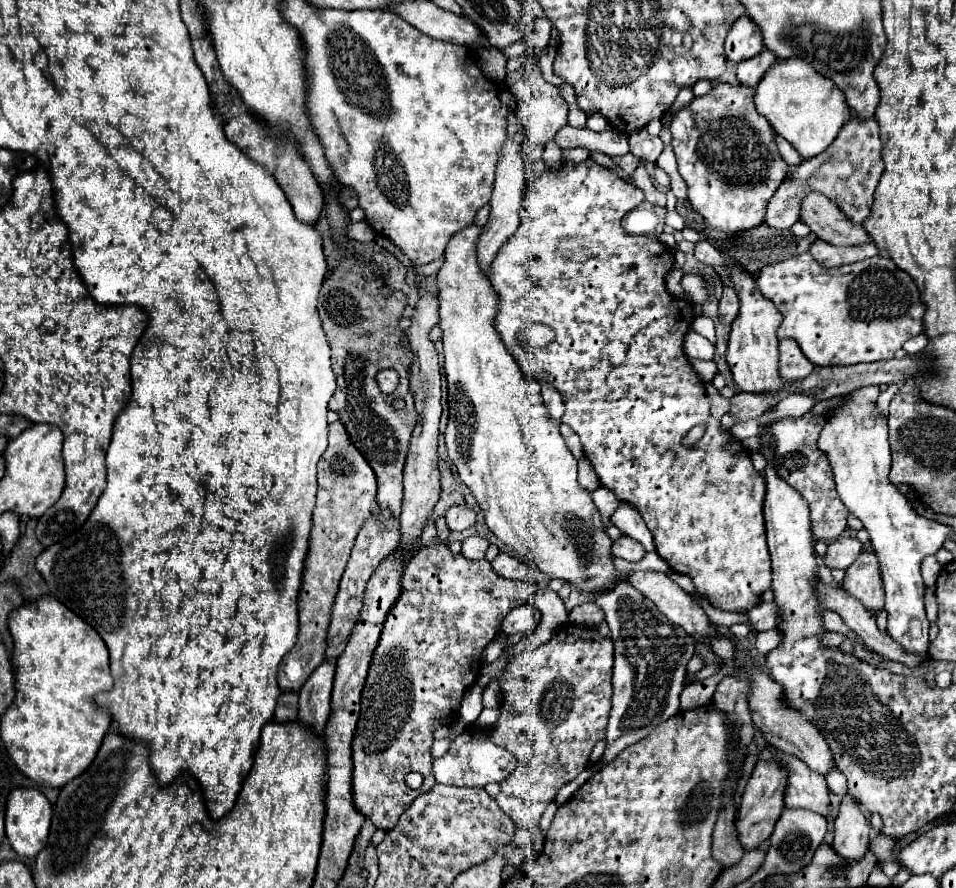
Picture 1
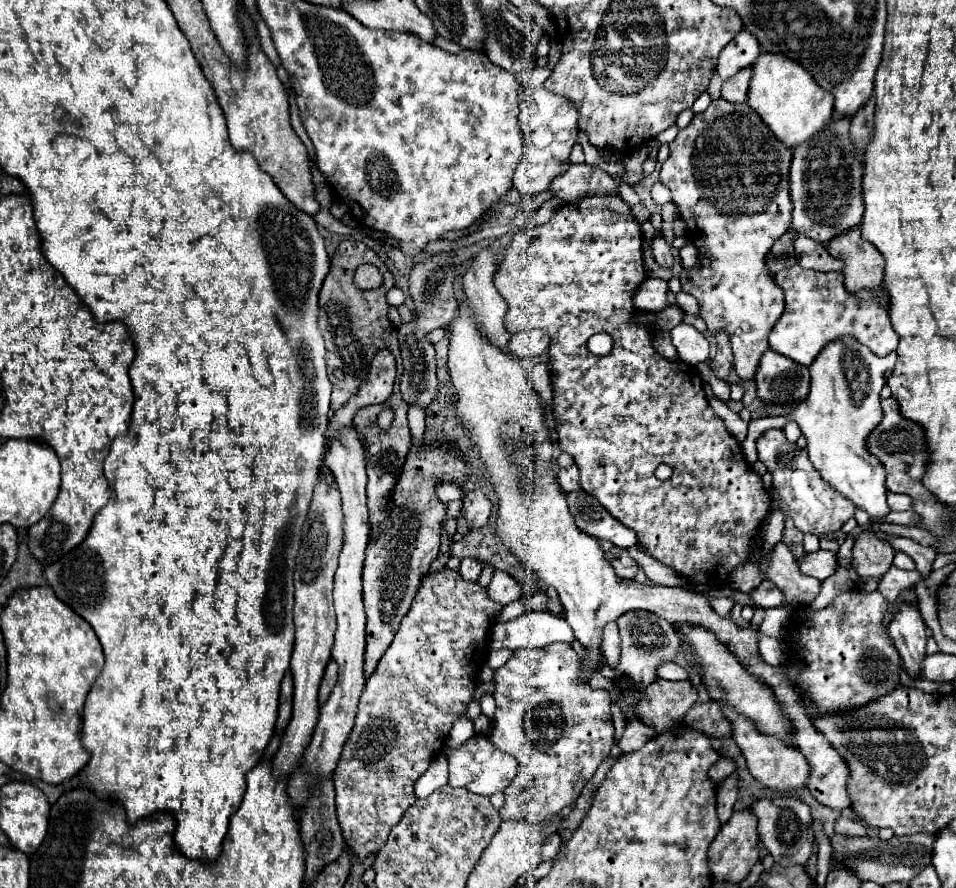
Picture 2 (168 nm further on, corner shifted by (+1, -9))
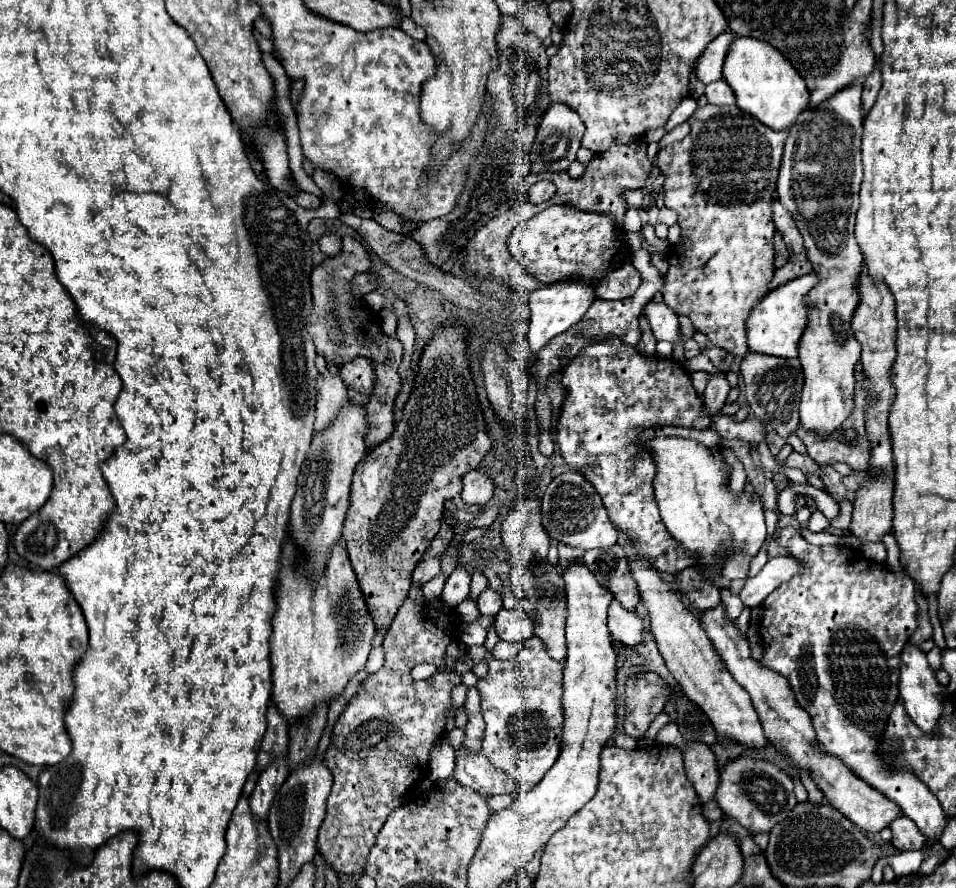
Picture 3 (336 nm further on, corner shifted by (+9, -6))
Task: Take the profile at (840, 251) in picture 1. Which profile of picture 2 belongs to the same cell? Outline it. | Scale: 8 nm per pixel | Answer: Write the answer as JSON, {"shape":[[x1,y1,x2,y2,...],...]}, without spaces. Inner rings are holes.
{"shape":[[796,237,794,239,794,249,798,261,802,261,802,267,806,269,816,269,816,271,842,271,842,263,828,255,826,247,822,243,816,243,814,239,808,237]]}

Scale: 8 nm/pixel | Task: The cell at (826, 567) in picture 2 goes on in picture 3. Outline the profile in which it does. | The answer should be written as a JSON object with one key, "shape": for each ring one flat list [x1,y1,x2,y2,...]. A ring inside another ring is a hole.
{"shape":[[778,556,768,560,768,564,754,576,748,578,746,584,740,590,740,600,748,608,756,608,762,604,762,600,774,592,782,582,790,580,802,570,802,564,792,556]]}

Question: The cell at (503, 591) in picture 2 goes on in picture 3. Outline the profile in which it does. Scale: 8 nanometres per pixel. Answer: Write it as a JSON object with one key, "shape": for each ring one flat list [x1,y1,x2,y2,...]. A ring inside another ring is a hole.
{"shape":[[486,588,478,598,478,610,482,616,496,616,502,610,502,596,496,590]]}

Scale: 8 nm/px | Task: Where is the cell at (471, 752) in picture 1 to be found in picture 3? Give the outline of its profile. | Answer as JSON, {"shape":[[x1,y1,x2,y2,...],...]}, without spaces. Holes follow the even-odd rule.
{"shape":[[464,748,456,752,454,778,482,796,514,794,518,790,516,782,504,772,498,772,484,754,470,754]]}

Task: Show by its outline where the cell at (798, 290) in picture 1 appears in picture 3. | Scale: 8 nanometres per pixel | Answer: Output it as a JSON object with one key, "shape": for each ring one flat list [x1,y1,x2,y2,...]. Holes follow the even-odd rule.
{"shape":[[806,274,798,280,790,280,776,288,774,292,766,294,756,308,752,308,746,320,746,336,748,336,748,350,756,354,770,354,782,358,796,358,798,356,798,342,808,322,808,308,804,306,804,296,810,288,818,284,816,274]]}

